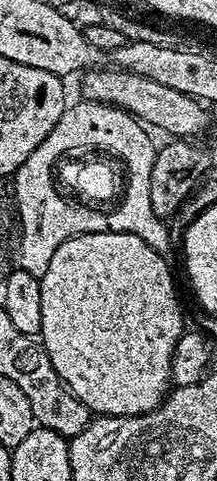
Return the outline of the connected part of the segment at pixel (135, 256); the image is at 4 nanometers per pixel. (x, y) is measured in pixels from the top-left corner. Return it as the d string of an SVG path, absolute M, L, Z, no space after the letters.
M77 234L75 237L65 240L61 244L61 248L57 248L57 252L53 252L53 260L49 260L49 268L43 270L43 278L41 281L41 328L39 334L45 336L47 339L42 339L42 346L47 350L49 360L53 364L53 368L57 372L59 379L63 381L64 386L68 390L73 392L73 396L77 396L77 400L81 400L81 404L85 404L91 409L92 415L106 416L108 418L128 418L129 416L137 416L138 414L144 414L150 410L155 410L162 404L164 398L167 397L169 391L172 389L173 383L171 380L171 357L175 351L175 346L179 342L179 338L185 332L185 326L183 326L183 306L179 303L179 294L175 291L175 278L171 275L171 266L167 263L168 259L162 254L158 254L149 248L149 244L145 244L145 240L141 240L141 236L133 236L132 234Z

